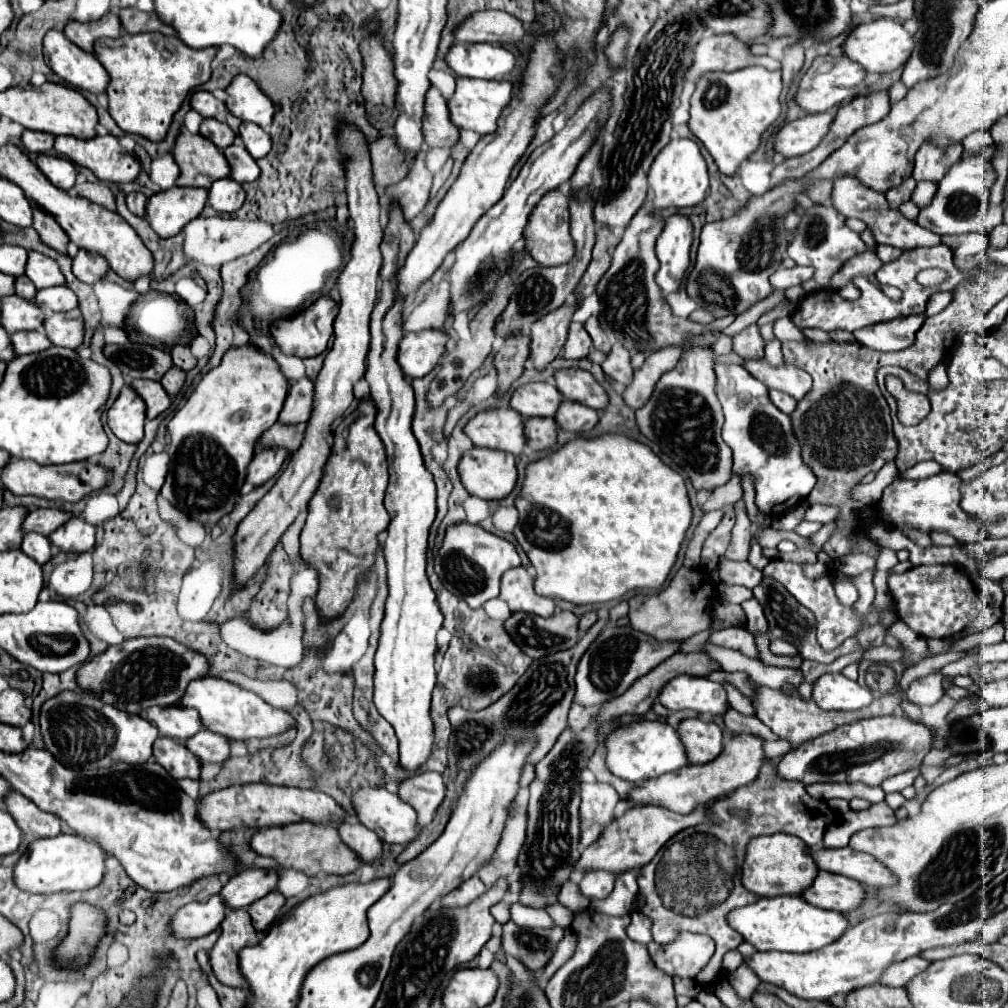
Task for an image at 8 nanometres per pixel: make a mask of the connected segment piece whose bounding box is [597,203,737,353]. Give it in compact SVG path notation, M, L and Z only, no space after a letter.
M647 203L641 205L637 215L631 219L625 229L621 243L613 251L613 261L607 273L601 277L597 285L597 295L601 301L599 323L609 339L623 341L631 351L657 351L663 345L681 345L689 335L699 335L706 329L723 331L736 319L737 315L730 314L716 319L708 325L695 323L691 319L673 317L667 301L661 297L661 289L655 283L655 273L659 269L659 261L655 257L655 241L659 231L663 229L663 219L649 213Z

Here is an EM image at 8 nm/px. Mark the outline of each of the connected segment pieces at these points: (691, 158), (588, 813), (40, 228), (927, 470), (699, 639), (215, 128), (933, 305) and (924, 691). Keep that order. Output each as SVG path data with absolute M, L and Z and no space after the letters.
M675 139L663 147L649 171L649 187L653 189L655 209L681 209L701 203L709 189L709 177L697 143L691 139Z
M583 783L581 785L581 819L593 821L599 825L609 825L613 809L619 803L619 795L611 785L605 783Z
M35 207L35 211L33 211L33 229L39 233L41 241L43 241L47 247L53 247L53 249L59 251L61 255L67 255L69 237L67 237L65 231L57 225L57 221L53 219L53 215L45 215L43 209Z
M923 461L923 463L917 463L915 467L907 469L905 479L921 479L921 477L929 477L929 475L935 475L941 471L943 471L943 467L937 461Z
M706 631L694 635L693 637L685 640L680 648L680 653L691 653L703 651L705 642L709 639L710 635Z
M203 119L201 123L201 135L211 139L219 149L225 149L233 143L235 133L229 129L227 123L221 123L217 119Z
M939 291L939 293L933 293L931 295L931 299L929 299L929 303L927 303L927 315L935 315L935 313L939 313L939 311L943 311L949 303L951 303L951 299L953 299L953 293L951 291Z
M931 673L927 677L921 677L911 683L909 687L909 703L915 703L919 707L923 705L935 705L943 697L943 677L939 673Z

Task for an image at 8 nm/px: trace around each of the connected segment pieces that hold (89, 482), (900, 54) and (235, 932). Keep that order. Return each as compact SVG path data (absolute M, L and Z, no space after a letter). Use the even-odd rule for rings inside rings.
M9 459L1 469L1 485L9 489L13 495L35 495L51 501L81 501L85 495L101 489L109 481L111 473L99 465L91 465L87 461L57 465L57 467L41 467L37 463L29 463L23 459Z
M881 17L871 23L863 23L863 25L855 27L845 41L845 53L849 59L861 63L871 73L889 73L907 63L909 55L913 53L913 39L915 39L915 35L909 33L903 27L903 23Z
M247 909L227 911L221 923L221 935L213 949L209 951L209 963L213 967L215 977L231 987L247 987L239 973L239 957L237 953L247 945L257 945L257 931L251 925Z

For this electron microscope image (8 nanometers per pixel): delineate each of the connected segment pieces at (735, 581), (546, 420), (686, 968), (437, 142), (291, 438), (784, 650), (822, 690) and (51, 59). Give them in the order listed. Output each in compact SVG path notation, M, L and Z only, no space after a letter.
M721 559L719 561L719 579L721 583L727 585L743 585L753 589L755 585L761 583L761 571L755 569L749 561L731 561L731 559Z
M529 417L525 419L525 439L535 451L551 449L557 443L557 423L551 417Z
M681 933L677 941L669 945L647 945L649 955L657 969L661 969L667 975L679 975L679 977L693 977L701 967L705 967L715 951L713 939L707 935L695 935L695 933Z
M431 87L425 97L425 115L423 115L423 133L429 147L453 147L459 141L459 127L453 125L447 101L441 93Z
M277 421L271 429L263 433L259 439L259 445L265 447L285 447L289 451L297 451L297 447L303 441L303 435L307 431L307 423L297 423L297 425L285 425Z
M771 639L769 647L775 655L797 655L797 649L791 643L785 643L781 639Z
M829 673L829 675L819 677L813 683L813 695L811 697L825 711L861 709L861 707L869 705L873 699L871 691L867 687L861 687L857 681L851 681L841 673L837 673L837 675Z
M49 31L43 39L45 61L53 73L77 89L93 95L105 95L109 73L95 55L81 51L61 31Z

